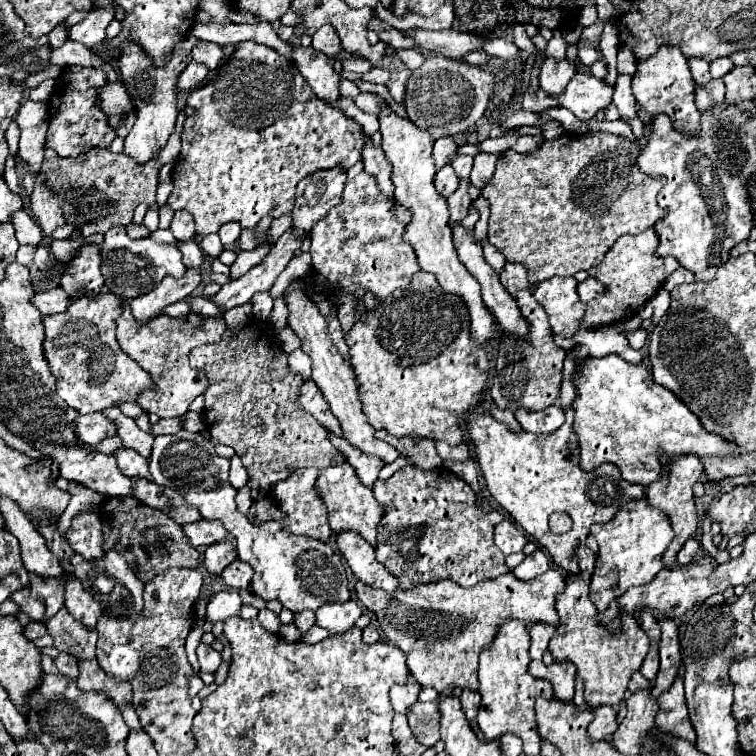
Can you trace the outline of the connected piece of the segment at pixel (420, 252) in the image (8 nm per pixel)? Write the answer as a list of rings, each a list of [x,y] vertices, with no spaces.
[[[392,109],[382,111],[378,119],[380,119],[380,133],[382,133],[382,149],[386,153],[386,159],[392,163],[392,183],[396,187],[394,197],[412,215],[412,221],[406,225],[406,231],[404,231],[404,241],[414,247],[420,269],[436,275],[444,293],[452,293],[464,301],[470,313],[470,337],[480,347],[484,347],[494,339],[494,335],[498,333],[498,327],[494,323],[492,313],[482,303],[478,281],[470,275],[470,271],[466,271],[466,267],[460,263],[456,255],[456,249],[452,243],[452,231],[448,227],[448,219],[450,219],[448,203],[442,195],[438,195],[434,187],[436,167],[430,157],[434,139],[426,135],[426,131],[414,127],[410,119],[400,119]]]

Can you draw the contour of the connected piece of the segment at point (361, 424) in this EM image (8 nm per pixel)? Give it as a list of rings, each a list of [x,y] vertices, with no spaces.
[[[290,285],[290,295],[288,295],[288,309],[290,309],[290,329],[294,329],[294,333],[300,337],[302,341],[302,351],[306,355],[310,355],[312,359],[312,379],[316,381],[316,385],[320,387],[320,391],[324,393],[326,401],[330,403],[332,413],[336,415],[336,419],[340,421],[342,427],[342,435],[344,439],[360,449],[366,455],[374,455],[378,459],[382,459],[386,465],[392,463],[398,457],[398,451],[390,445],[390,443],[382,443],[378,439],[374,439],[374,427],[366,421],[366,415],[362,411],[362,403],[358,399],[358,391],[356,391],[356,381],[354,381],[354,373],[348,365],[344,365],[342,355],[338,353],[338,349],[332,345],[332,341],[328,339],[328,327],[324,317],[320,315],[318,307],[304,295],[304,291],[300,289],[300,285]]]

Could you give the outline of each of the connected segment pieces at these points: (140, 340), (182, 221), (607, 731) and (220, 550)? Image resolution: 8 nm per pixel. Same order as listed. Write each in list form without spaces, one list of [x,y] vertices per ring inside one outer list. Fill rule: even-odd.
[[[122,299],[124,313],[118,317],[116,327],[116,341],[120,349],[132,357],[140,367],[144,367],[150,377],[154,379],[158,391],[146,391],[142,399],[138,399],[138,405],[146,413],[156,413],[158,417],[178,417],[188,413],[188,405],[206,391],[208,379],[204,371],[192,369],[188,365],[188,353],[204,343],[218,343],[226,331],[226,321],[222,317],[204,317],[198,313],[190,313],[184,317],[170,317],[170,315],[158,315],[158,319],[152,319],[152,323],[146,323],[146,327],[138,327],[134,323],[134,317],[130,315],[130,309],[126,307],[126,299]]]
[[[186,211],[174,213],[174,219],[170,223],[170,231],[176,237],[176,241],[192,241],[192,239],[196,239],[194,221],[190,219],[190,215],[186,215]]]
[[[598,707],[594,709],[594,719],[588,725],[588,737],[592,741],[602,741],[610,739],[610,735],[618,729],[616,723],[616,713],[610,707]]]
[[[224,541],[224,543],[214,543],[210,547],[206,547],[206,553],[204,553],[204,567],[206,571],[214,577],[214,575],[220,575],[234,559],[236,559],[236,549]]]

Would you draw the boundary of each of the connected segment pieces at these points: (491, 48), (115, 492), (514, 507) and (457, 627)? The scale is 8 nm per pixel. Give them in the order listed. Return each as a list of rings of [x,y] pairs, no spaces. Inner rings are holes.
[[[496,39],[496,41],[486,43],[484,51],[486,51],[488,55],[500,57],[500,59],[514,59],[514,57],[520,53],[520,49],[518,49],[512,41],[506,41],[506,39]]]
[[[34,443],[34,447],[42,453],[42,455],[48,455],[52,457],[58,467],[60,467],[60,475],[64,479],[72,479],[72,481],[78,481],[98,493],[104,493],[104,495],[110,495],[110,497],[118,497],[118,495],[130,495],[130,479],[122,475],[122,471],[118,471],[118,465],[116,465],[116,459],[112,455],[104,455],[104,453],[98,453],[98,451],[88,451],[88,449],[82,449],[78,445],[70,445],[70,447],[54,447],[52,443]]]
[[[566,357],[562,391],[558,397],[558,407],[564,409],[566,421],[554,433],[516,435],[490,415],[470,415],[466,423],[490,495],[514,517],[514,521],[528,535],[532,535],[550,553],[560,569],[578,575],[578,547],[590,547],[594,553],[598,553],[598,544],[590,527],[594,523],[608,523],[630,501],[642,499],[646,495],[646,489],[642,485],[624,481],[620,469],[614,463],[604,463],[594,471],[580,469],[580,443],[578,435],[574,433],[572,409],[572,401],[576,399],[574,387],[574,359]],[[558,511],[568,513],[572,519],[572,529],[562,535],[552,533],[548,527],[548,517]]]
[[[550,569],[530,581],[520,581],[512,573],[506,573],[468,589],[454,581],[438,581],[408,591],[398,589],[394,593],[356,581],[354,589],[358,599],[380,621],[382,637],[406,653],[410,675],[420,685],[434,687],[436,691],[448,687],[478,691],[478,657],[494,643],[502,621],[516,619],[524,625],[548,623],[556,627],[560,623],[554,607],[556,595],[564,593],[566,581],[562,573]]]

